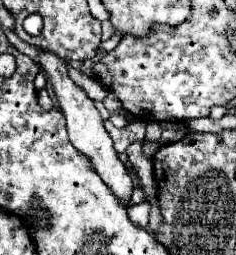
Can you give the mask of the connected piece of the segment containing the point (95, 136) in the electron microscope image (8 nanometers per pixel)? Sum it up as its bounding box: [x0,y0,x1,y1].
[39,52,133,206]

